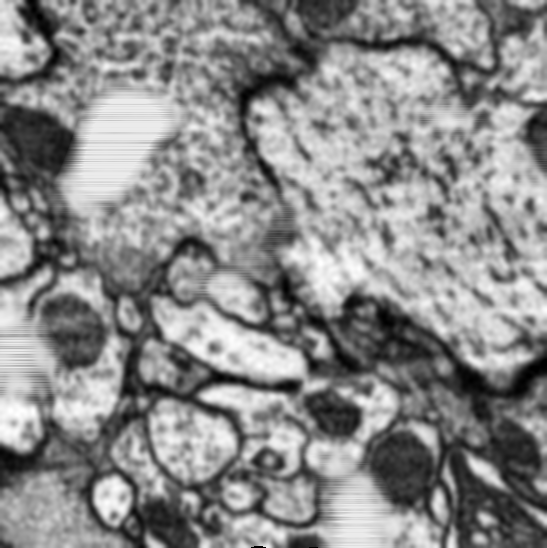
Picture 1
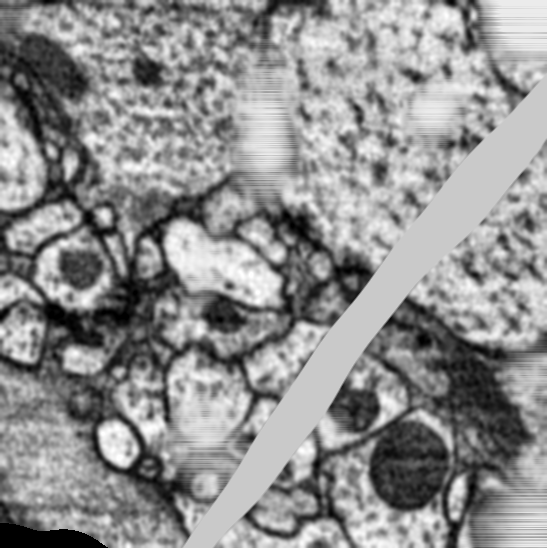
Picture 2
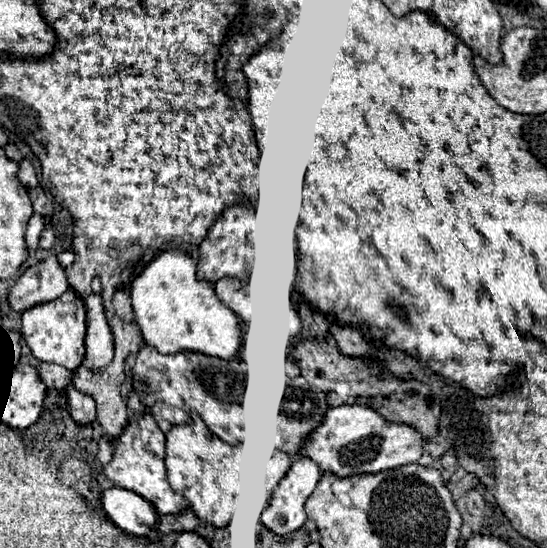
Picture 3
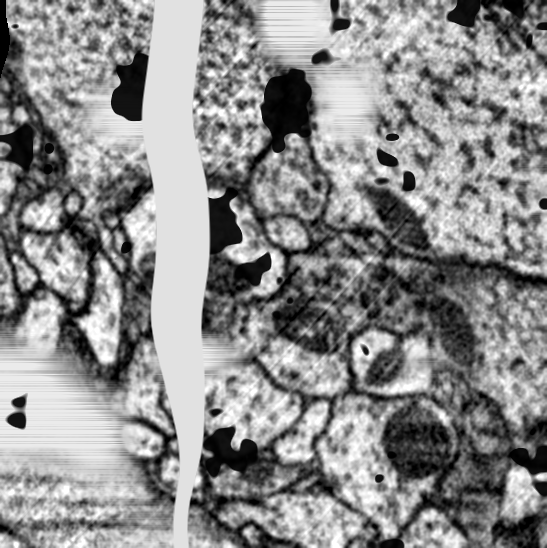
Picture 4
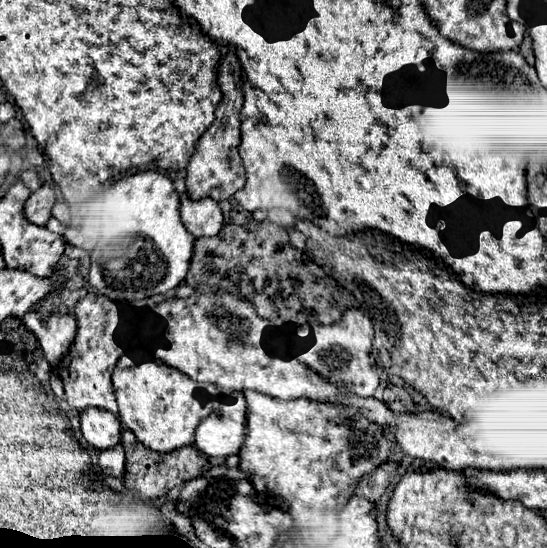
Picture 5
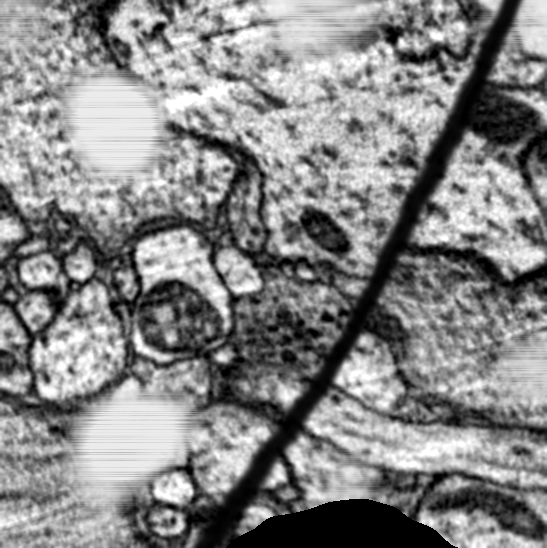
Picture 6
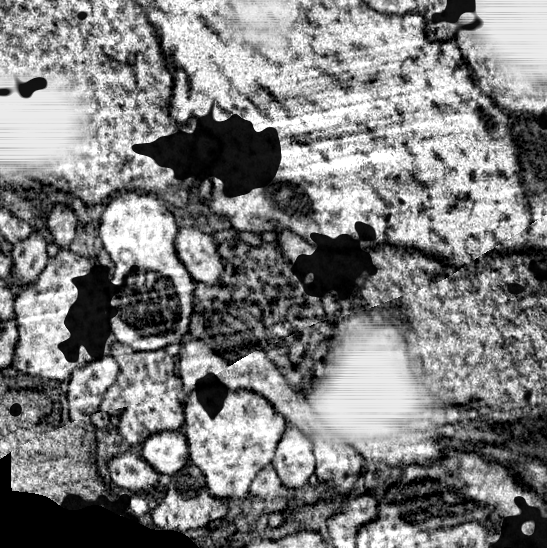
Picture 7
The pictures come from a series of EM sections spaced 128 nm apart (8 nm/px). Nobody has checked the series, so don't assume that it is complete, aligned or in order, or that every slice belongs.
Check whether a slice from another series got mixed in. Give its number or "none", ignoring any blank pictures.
none

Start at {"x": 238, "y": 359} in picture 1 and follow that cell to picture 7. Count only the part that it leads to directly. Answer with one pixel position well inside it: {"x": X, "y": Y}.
{"x": 139, "y": 233}

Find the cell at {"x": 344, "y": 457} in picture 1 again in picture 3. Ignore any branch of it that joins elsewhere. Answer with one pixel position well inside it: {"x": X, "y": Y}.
{"x": 356, "y": 441}

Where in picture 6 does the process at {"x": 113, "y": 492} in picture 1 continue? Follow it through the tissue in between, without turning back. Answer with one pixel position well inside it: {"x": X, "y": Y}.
{"x": 176, "y": 488}

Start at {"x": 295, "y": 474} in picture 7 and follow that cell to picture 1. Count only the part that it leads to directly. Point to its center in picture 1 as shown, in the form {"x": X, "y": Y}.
{"x": 281, "y": 438}

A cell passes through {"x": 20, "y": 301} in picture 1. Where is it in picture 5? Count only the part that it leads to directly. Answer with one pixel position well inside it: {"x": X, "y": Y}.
{"x": 38, "y": 206}

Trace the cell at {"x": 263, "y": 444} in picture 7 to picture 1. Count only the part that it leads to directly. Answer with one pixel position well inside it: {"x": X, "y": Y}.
{"x": 193, "y": 440}

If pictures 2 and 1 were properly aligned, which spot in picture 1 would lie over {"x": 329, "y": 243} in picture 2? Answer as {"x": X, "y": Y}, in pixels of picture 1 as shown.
{"x": 320, "y": 298}

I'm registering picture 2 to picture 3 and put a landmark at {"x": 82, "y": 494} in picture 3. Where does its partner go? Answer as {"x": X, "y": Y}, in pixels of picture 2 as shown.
{"x": 85, "y": 428}

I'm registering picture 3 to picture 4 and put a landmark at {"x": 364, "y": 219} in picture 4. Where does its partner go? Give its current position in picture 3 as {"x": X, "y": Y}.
{"x": 342, "y": 301}

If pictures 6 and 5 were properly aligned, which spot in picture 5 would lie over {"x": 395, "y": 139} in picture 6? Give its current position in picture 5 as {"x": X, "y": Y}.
{"x": 349, "y": 89}

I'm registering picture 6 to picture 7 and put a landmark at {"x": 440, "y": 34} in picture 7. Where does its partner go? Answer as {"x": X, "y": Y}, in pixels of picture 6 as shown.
{"x": 415, "y": 52}

